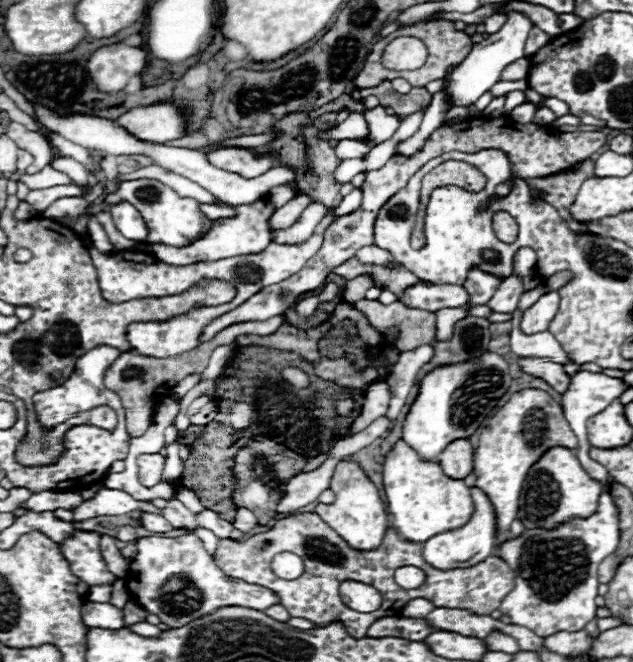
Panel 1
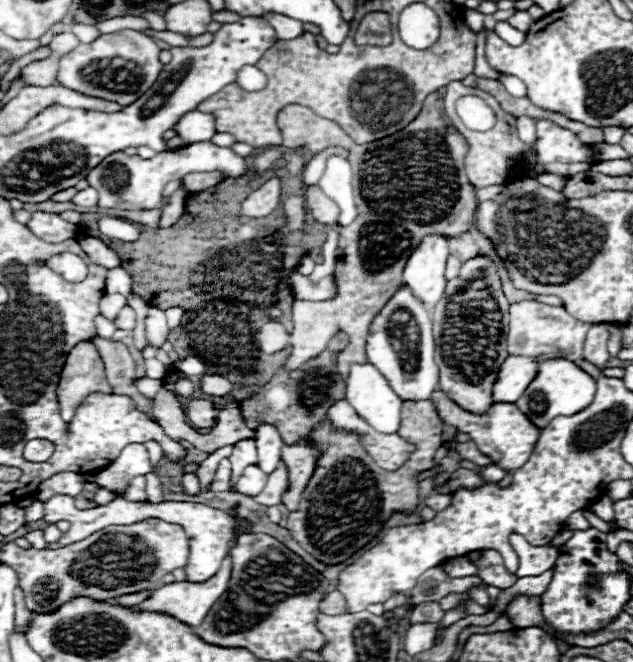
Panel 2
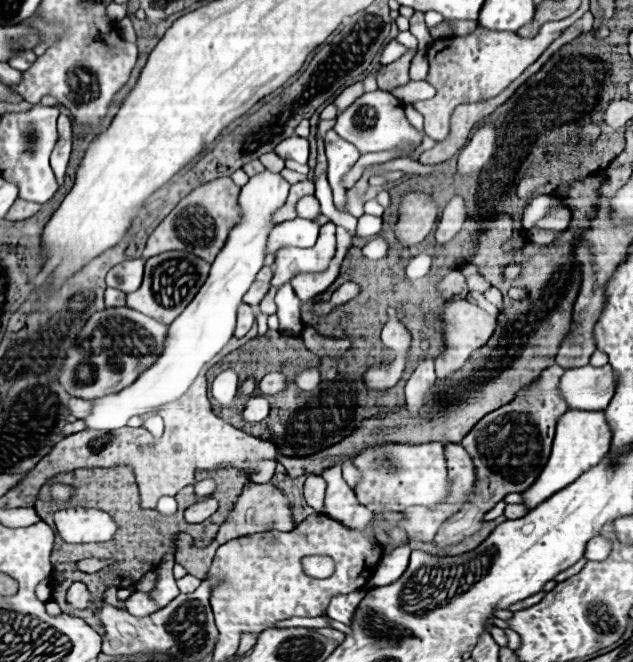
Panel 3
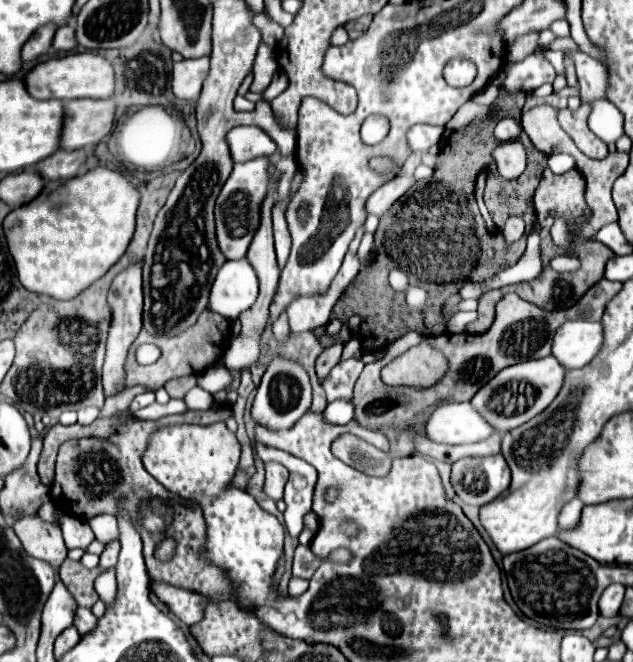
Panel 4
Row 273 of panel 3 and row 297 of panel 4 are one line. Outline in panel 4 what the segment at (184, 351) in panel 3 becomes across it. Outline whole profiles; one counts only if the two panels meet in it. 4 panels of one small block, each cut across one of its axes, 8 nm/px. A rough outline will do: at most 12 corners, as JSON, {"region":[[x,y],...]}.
{"region":[[246,258],[228,260],[210,292],[212,312],[236,320],[258,298]]}

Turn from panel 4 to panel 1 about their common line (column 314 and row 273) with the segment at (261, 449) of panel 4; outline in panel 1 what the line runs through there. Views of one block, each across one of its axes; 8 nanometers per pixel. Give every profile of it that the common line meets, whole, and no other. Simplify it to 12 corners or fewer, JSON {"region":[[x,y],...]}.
{"region":[[478,268],[468,274],[472,304],[486,304],[502,282]]}

